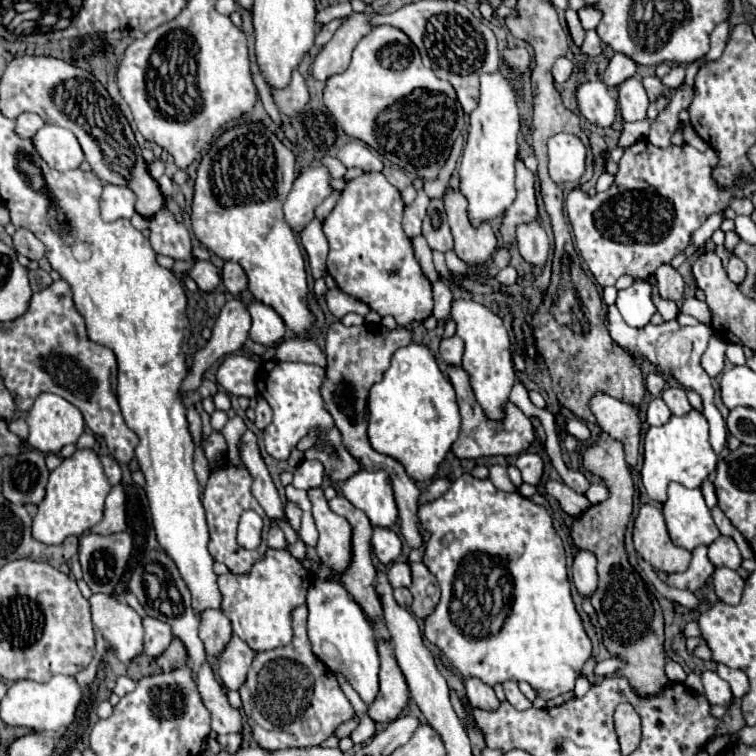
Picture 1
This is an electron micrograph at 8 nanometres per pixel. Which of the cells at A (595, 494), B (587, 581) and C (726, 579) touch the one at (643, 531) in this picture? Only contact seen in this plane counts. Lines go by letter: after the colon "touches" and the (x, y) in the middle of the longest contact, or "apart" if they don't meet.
A: apart
B: apart
C: apart

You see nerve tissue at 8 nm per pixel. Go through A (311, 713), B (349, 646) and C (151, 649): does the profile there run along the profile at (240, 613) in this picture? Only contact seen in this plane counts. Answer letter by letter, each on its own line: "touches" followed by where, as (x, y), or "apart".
A: touches (292, 632)
B: touches (306, 591)
C: apart

